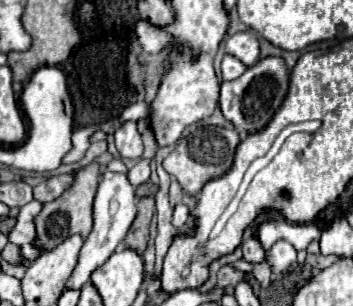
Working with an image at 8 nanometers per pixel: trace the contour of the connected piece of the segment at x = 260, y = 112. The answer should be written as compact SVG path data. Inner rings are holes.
M264 58L262 62L248 68L240 78L222 82L220 90L220 108L222 114L244 134L256 132L268 124L268 120L274 116L274 112L280 108L284 96L288 90L288 70L284 66L284 60L280 58Z

